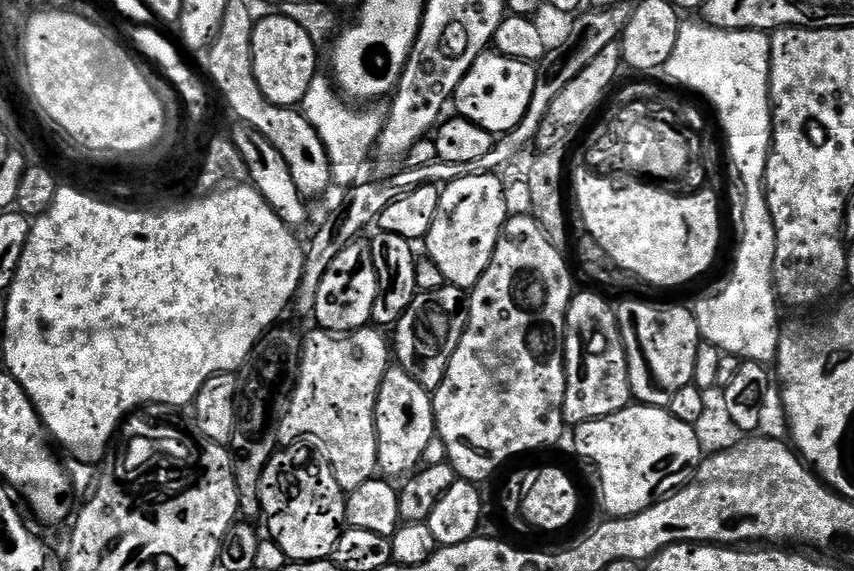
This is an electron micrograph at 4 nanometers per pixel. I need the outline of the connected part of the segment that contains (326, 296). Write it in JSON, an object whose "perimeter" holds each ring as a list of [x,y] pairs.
{"perimeter":[[[357,238],[330,263],[318,287],[314,320],[325,332],[347,334],[372,324],[374,302],[378,298],[378,274],[374,270],[372,246],[367,239]]]}

